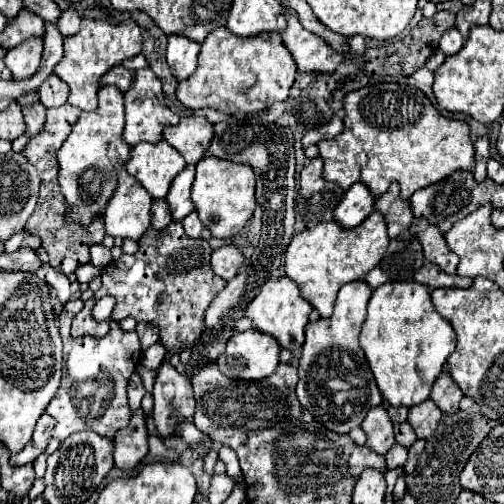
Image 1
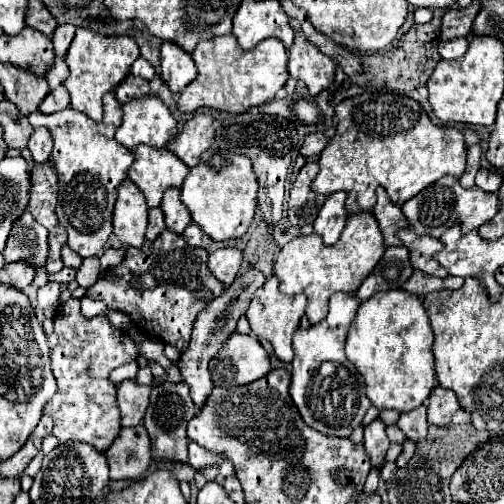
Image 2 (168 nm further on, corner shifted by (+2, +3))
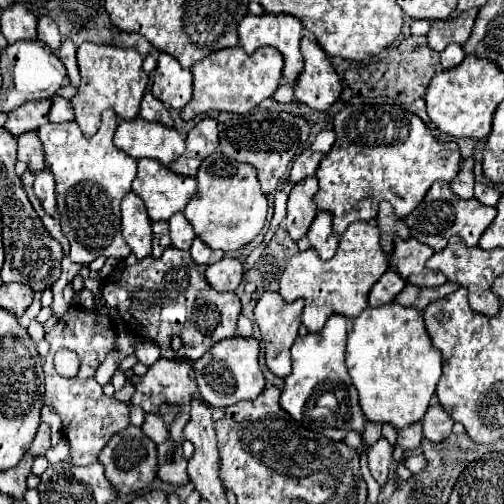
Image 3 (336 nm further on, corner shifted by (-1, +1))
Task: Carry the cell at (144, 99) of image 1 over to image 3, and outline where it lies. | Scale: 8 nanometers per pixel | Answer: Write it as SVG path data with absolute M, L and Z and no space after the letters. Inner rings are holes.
M140 116L136 120L120 120L114 144L134 160L158 158L164 166L178 158L186 148L184 136L180 136L176 128L164 128L164 124L152 124Z

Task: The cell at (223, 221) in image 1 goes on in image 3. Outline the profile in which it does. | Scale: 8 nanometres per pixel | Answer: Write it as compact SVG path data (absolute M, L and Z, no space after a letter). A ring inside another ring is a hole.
M222 152L208 156L196 174L198 188L192 194L192 200L186 204L184 216L192 224L198 238L210 248L220 248L224 252L242 248L252 242L256 234L264 228L268 200L260 188L256 168L250 164L226 158Z

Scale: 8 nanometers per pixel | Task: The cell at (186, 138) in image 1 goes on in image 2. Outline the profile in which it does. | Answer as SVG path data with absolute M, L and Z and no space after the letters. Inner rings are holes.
M197 112L189 122L185 122L177 138L169 142L167 150L173 152L183 164L193 168L199 162L199 156L213 144L213 136L213 116L207 112Z

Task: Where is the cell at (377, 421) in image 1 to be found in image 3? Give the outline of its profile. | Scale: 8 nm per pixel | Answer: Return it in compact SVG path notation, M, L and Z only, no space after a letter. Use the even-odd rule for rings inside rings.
M380 438L376 444L368 448L368 466L378 484L384 484L388 478L390 464L392 464L392 452L394 448L388 444L386 438Z

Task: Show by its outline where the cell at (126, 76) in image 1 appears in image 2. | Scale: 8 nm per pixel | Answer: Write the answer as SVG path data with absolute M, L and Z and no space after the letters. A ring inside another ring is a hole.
M139 76L125 78L125 82L121 82L121 86L117 86L117 90L115 90L115 96L117 96L119 104L127 104L129 100L143 98L147 94L151 94L149 82L145 78L139 78Z

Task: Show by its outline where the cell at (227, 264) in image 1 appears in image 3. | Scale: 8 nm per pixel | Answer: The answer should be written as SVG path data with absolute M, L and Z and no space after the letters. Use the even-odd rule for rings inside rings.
M222 258L206 268L206 280L218 292L234 292L242 282L242 264L238 258Z

